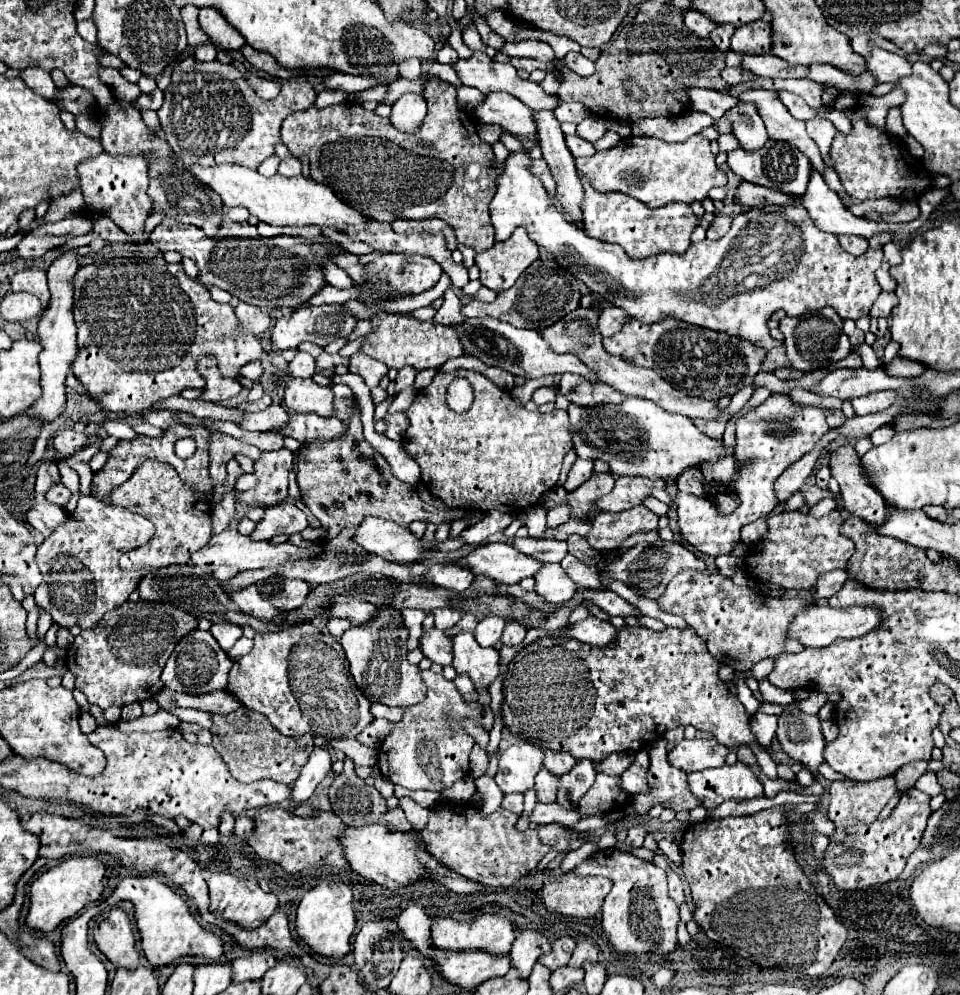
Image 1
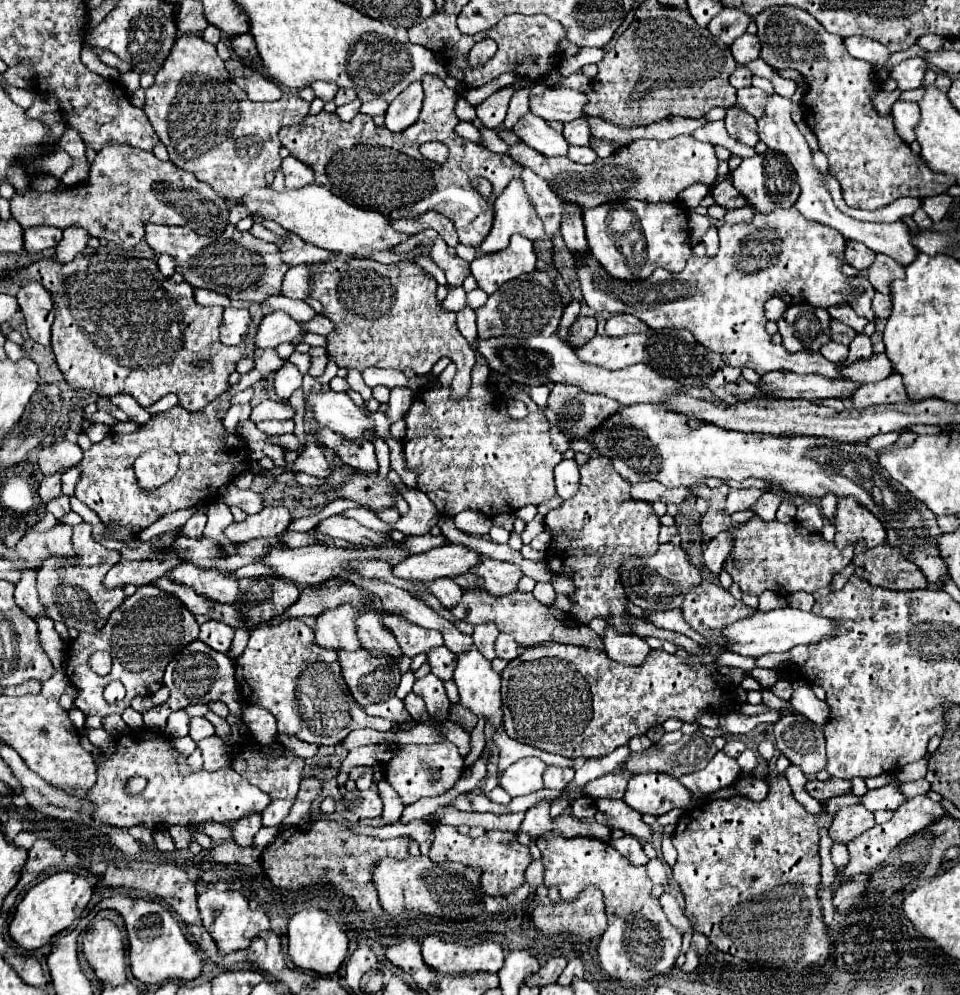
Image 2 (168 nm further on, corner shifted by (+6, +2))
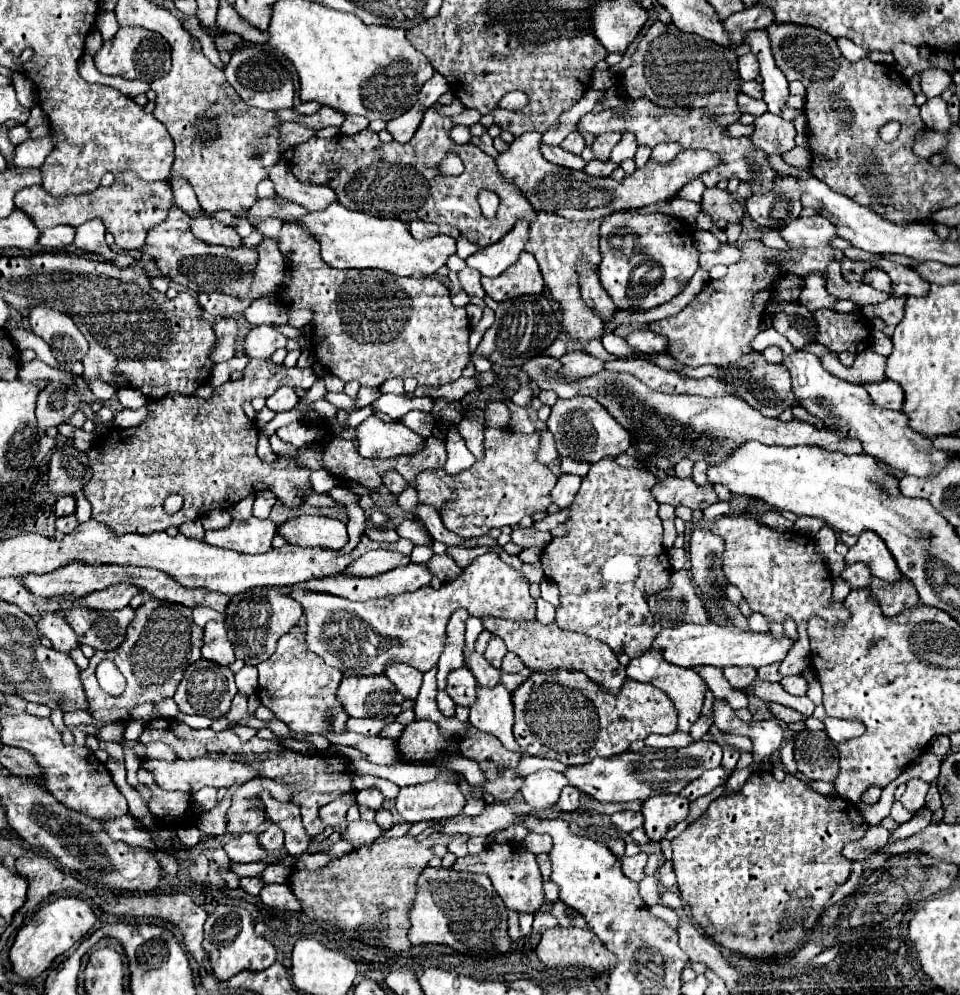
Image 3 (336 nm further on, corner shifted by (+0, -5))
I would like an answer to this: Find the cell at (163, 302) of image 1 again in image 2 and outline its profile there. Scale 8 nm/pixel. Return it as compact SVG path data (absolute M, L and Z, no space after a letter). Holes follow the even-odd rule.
M94 253L78 255L70 263L60 263L54 257L42 257L16 273L4 273L2 279L4 283L38 281L50 291L56 309L56 319L52 325L52 351L72 389L86 389L96 395L100 393L102 397L128 393L142 407L150 407L164 395L176 393L178 405L182 405L186 411L198 411L228 389L228 375L234 373L236 361L246 355L244 347L226 347L218 339L218 325L224 309L198 305L190 283L174 283L170 277L164 277L158 271L156 261L150 259ZM216 357L220 357L220 363L212 363ZM196 361L208 363L198 369Z

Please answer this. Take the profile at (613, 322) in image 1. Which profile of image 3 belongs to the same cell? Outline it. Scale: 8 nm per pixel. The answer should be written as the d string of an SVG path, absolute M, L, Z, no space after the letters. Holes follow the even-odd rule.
M634 330L624 340L630 348L634 348L636 352L642 352L642 354L666 352L666 338L652 330Z

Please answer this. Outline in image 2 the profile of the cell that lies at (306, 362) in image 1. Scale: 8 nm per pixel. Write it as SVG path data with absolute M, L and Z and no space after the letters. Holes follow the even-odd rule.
M286 363L278 373L274 373L274 391L282 401L286 401L300 385L302 385L302 373L290 363Z

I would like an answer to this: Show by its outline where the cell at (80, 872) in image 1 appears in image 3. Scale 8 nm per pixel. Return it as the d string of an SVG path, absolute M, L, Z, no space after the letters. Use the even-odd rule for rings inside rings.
M60 896L48 904L44 904L28 924L20 928L16 934L16 940L10 948L10 962L16 974L22 978L36 978L40 972L44 972L52 960L66 950L70 950L76 942L80 942L86 932L94 926L96 914L90 908L90 904L76 896Z

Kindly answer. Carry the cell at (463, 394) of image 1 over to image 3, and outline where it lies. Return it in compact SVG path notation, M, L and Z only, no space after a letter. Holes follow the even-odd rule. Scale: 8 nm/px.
M286 222L280 230L280 252L284 254L284 260L286 260L286 274L284 274L284 282L282 282L282 298L284 302L288 304L288 308L308 308L314 312L314 334L312 334L312 340L314 340L314 356L322 362L322 366L332 372L334 376L338 376L340 380L348 382L348 380L358 380L362 386L368 386L368 388L378 388L382 386L386 380L390 378L408 378L408 376L416 376L418 378L418 384L424 384L424 386L442 386L450 380L456 380L462 376L462 370L470 364L470 348L468 348L468 334L470 334L470 322L468 322L468 316L466 316L466 310L464 308L454 308L452 302L450 302L450 292L448 288L434 280L434 278L424 278L424 276L410 276L410 278L402 278L402 276L392 276L390 272L384 272L384 270L336 270L328 264L324 264L324 260L320 258L320 248L318 248L318 242L300 226L296 224L290 224Z

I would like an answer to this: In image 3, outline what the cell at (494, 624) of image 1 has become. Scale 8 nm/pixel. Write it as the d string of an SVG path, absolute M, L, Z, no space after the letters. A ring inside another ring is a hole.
M492 636L490 642L488 642L488 648L486 648L484 656L486 656L486 660L488 660L494 668L500 668L500 662L502 662L502 658L504 658L506 652L508 652L508 650L506 650L506 644L504 644L498 636Z

